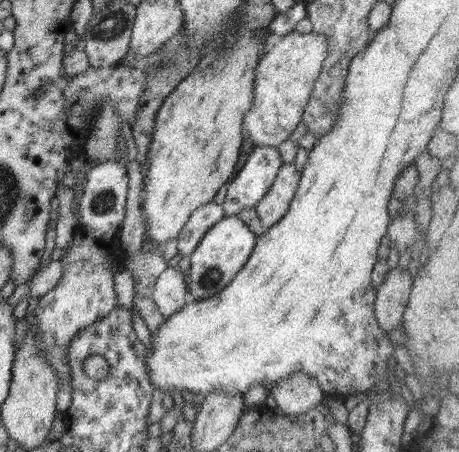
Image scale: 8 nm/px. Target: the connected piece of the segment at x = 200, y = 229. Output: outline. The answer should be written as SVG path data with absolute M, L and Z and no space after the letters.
M214 201L197 208L178 233L178 252L182 257L191 256L191 252L208 232L208 229L225 216L223 206Z

